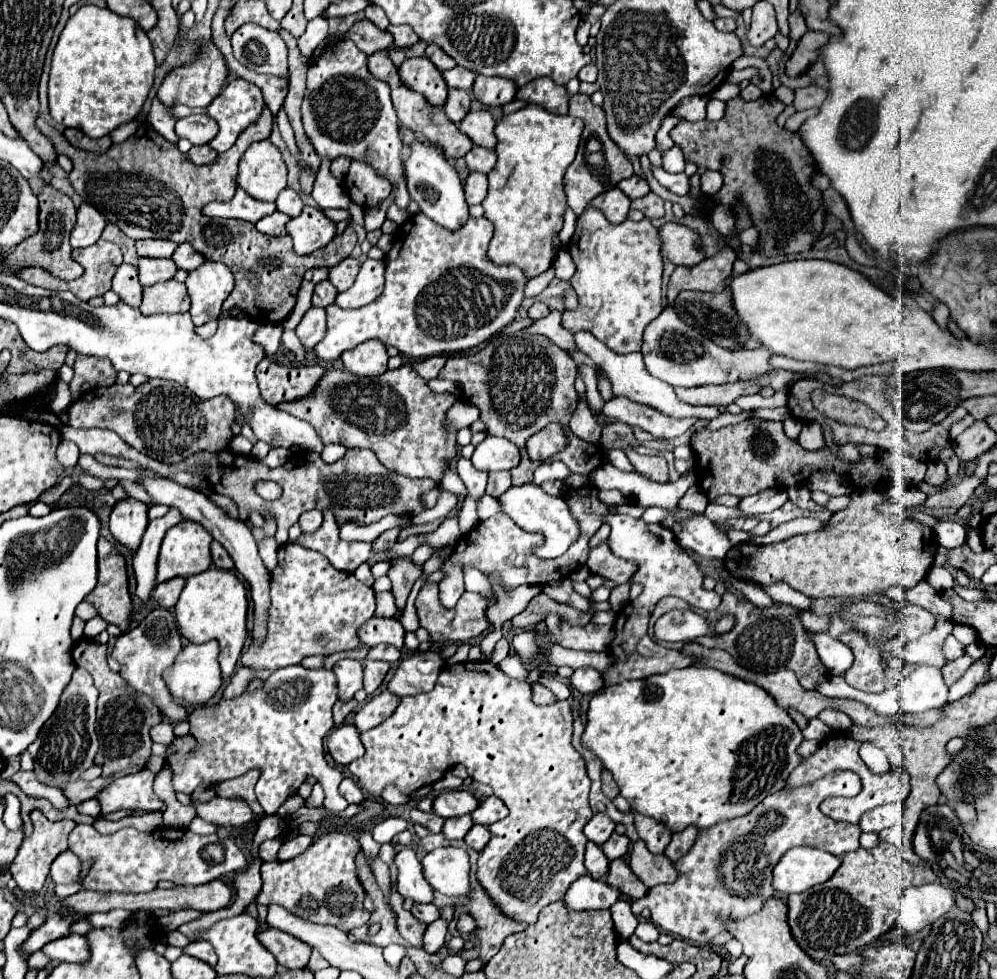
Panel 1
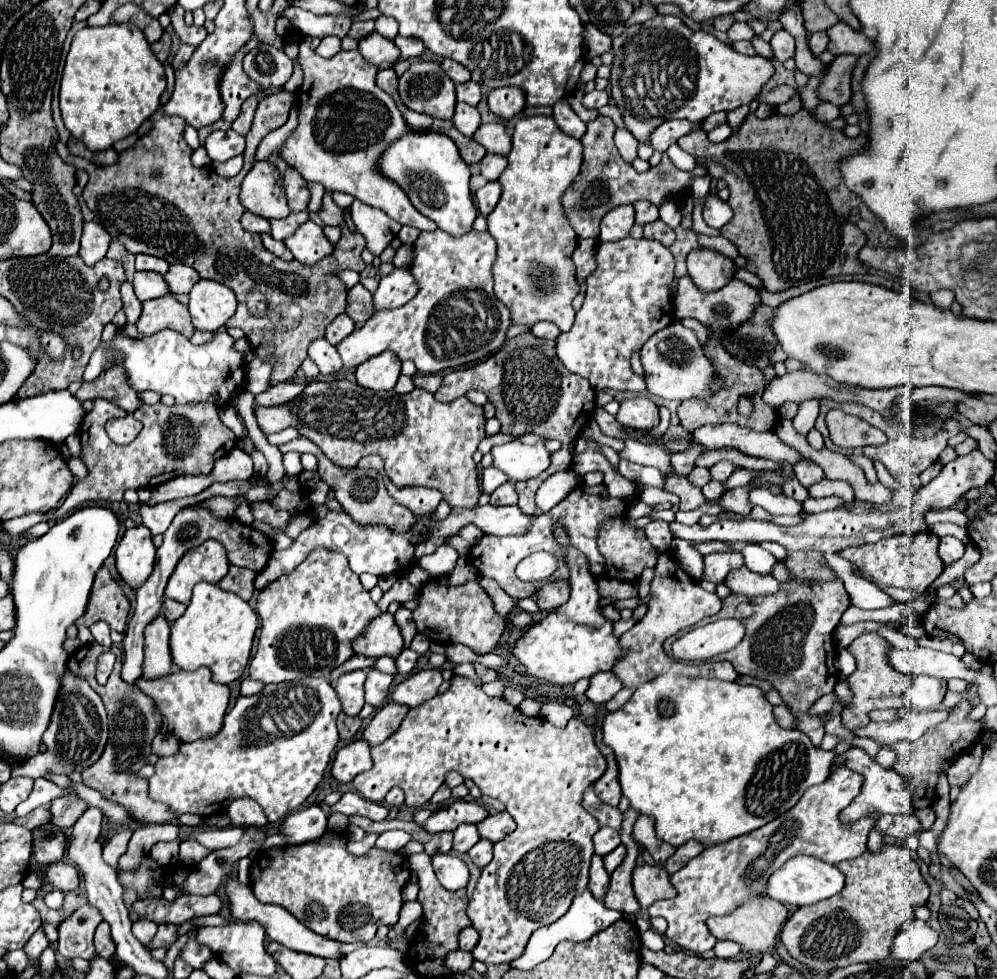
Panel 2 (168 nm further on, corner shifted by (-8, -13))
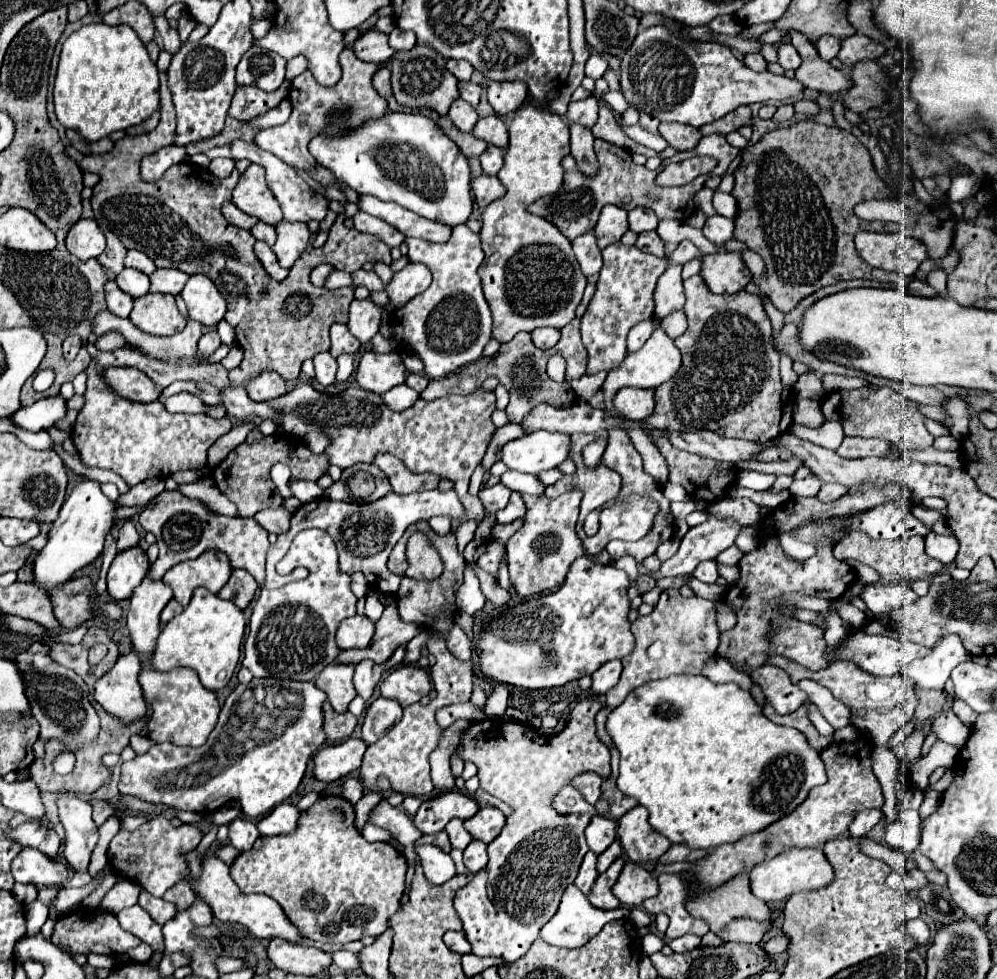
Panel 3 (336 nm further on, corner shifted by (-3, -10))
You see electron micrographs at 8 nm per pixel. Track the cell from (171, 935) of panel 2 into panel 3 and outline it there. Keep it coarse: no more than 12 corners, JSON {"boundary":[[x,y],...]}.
{"boundary":[[101,907],[57,919],[51,943],[71,955],[121,955],[141,941]]}

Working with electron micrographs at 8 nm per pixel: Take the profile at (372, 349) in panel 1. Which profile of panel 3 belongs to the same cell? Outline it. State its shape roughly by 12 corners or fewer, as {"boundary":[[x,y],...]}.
{"boundary":[[367,351],[355,379],[361,389],[385,393],[405,383],[399,353]]}

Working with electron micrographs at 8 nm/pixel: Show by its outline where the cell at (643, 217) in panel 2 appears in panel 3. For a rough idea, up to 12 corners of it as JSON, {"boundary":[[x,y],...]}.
{"boundary":[[639,207],[629,213],[633,233],[655,231],[657,215]]}

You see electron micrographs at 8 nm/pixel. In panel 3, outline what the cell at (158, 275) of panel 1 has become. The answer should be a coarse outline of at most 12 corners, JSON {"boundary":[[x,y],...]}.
{"boundary":[[123,269],[115,283],[133,299],[149,293],[149,277]]}

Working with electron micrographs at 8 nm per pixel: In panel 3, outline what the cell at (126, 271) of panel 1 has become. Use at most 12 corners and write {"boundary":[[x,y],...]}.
{"boundary":[[113,281],[105,283],[107,309],[117,317],[129,317],[133,297]]}

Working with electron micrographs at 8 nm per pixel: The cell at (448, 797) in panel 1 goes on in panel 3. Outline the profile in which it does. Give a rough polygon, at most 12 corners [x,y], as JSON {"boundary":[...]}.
{"boundary":[[459,791],[423,801],[413,817],[421,833],[443,831],[453,817],[471,819],[479,805]]}

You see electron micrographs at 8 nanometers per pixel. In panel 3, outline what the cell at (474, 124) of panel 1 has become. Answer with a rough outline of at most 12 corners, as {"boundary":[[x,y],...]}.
{"boundary":[[497,115],[479,119],[473,135],[505,149],[507,127]]}

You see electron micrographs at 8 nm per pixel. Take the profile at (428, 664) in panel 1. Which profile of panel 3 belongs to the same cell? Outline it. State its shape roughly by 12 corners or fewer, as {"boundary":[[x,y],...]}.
{"boundary":[[401,665],[387,675],[381,697],[409,707],[431,691],[421,667]]}

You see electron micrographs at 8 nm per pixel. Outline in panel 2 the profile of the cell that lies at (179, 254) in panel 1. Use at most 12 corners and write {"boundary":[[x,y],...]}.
{"boundary":[[188,264],[170,266],[164,274],[172,294],[190,292],[200,280]]}

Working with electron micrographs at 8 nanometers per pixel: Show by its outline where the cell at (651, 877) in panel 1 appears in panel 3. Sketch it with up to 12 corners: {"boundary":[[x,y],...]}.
{"boundary":[[627,861],[611,893],[625,907],[655,897],[657,877]]}

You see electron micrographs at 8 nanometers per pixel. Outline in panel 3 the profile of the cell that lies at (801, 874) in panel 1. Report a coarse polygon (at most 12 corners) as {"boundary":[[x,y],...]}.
{"boundary":[[789,849],[749,871],[751,893],[783,901],[833,881],[821,849]]}

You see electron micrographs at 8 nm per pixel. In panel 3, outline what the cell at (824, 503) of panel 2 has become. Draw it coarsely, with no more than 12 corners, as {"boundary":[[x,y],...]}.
{"boundary":[[821,485],[819,499],[835,501],[847,495],[847,487]]}

